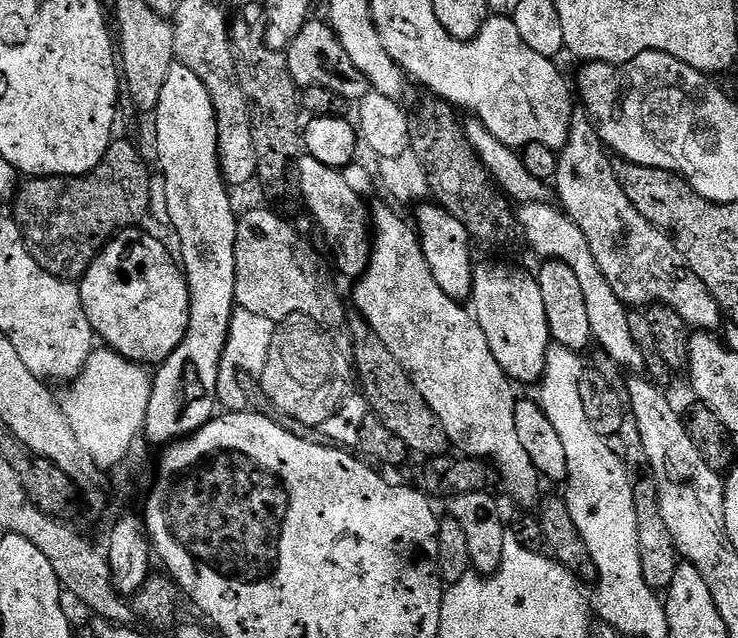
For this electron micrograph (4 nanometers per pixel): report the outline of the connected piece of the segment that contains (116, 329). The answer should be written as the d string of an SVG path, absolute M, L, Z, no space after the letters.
M135 227L116 233L96 255L96 260L86 270L78 287L80 301L86 310L86 318L90 318L93 333L99 339L101 336L109 349L135 364L159 366L179 346L188 329L188 282L174 256L172 261L167 246L140 231L139 227Z

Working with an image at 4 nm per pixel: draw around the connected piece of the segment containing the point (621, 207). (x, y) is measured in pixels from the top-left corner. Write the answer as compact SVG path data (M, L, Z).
M583 108L573 109L567 141L557 157L557 172L554 179L555 199L560 199L558 204L564 215L576 223L582 234L586 234L586 242L590 242L590 254L594 254L594 262L598 262L602 278L610 282L610 290L618 294L624 305L633 309L644 310L654 304L667 304L688 323L689 329L715 333L717 331L715 328L719 329L722 324L722 313L718 302L712 297L702 278L698 278L698 274L694 274L694 270L688 268L686 258L676 249L676 241L668 237L665 232L658 231L654 225L646 222L646 218L642 218L642 214L638 214L638 210L634 210L634 202L626 198L626 190L622 190L616 177L613 157L604 147L596 125L592 123L588 112Z

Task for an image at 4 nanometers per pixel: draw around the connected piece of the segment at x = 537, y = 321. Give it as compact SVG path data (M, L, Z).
M477 261L472 271L471 303L473 315L503 372L517 383L537 383L544 375L545 358L552 343L546 306L535 275L506 262Z

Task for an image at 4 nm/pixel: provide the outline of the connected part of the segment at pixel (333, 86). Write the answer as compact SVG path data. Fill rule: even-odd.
M309 19L308 23L302 26L298 36L290 42L286 51L290 78L294 78L297 89L325 87L347 102L358 102L370 90L369 82L362 74L362 70L354 66L350 54L346 54L331 23L321 20Z

